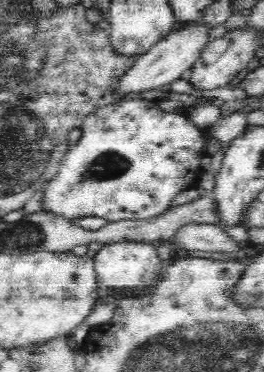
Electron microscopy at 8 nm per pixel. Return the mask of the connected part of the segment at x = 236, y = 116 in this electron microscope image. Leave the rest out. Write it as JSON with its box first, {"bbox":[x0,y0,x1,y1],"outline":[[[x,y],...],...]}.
{"bbox":[42,98,246,221],"outline":[[[119,98],[114,104],[104,106],[100,108],[97,112],[90,114],[86,117],[85,123],[82,124],[82,136],[80,140],[68,148],[68,150],[63,154],[63,157],[60,159],[59,167],[55,177],[50,180],[43,188],[44,191],[44,202],[42,206],[44,209],[52,209],[52,211],[66,217],[68,220],[70,217],[79,217],[79,216],[101,216],[106,217],[110,221],[117,221],[122,219],[145,219],[164,211],[167,211],[171,208],[170,202],[175,197],[175,195],[180,192],[182,189],[194,188],[197,186],[197,180],[199,176],[204,172],[203,168],[200,167],[199,161],[206,154],[205,147],[208,142],[214,142],[214,144],[221,144],[226,146],[235,136],[238,136],[238,133],[246,125],[246,116],[244,112],[236,110],[236,112],[230,112],[230,114],[220,114],[218,118],[212,120],[212,124],[208,126],[198,126],[194,120],[190,120],[190,115],[188,112],[164,112],[160,110],[155,104],[148,99],[121,99]]]}

